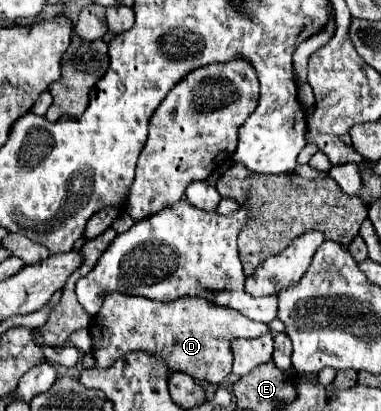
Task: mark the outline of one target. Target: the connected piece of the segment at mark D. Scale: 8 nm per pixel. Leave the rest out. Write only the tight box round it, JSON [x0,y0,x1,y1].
[90,293,270,385]

